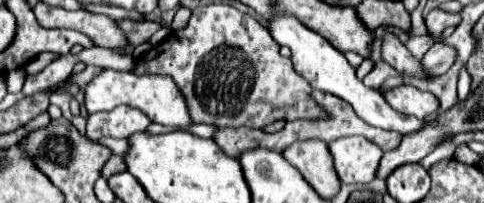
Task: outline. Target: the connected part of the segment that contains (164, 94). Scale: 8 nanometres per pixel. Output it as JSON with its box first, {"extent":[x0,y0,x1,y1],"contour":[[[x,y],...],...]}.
{"extent":[85,70,193,130],"contour":[[[103,70],[97,78],[93,78],[85,88],[85,106],[89,114],[99,110],[111,110],[119,104],[135,106],[141,112],[147,114],[151,122],[157,122],[161,126],[173,126],[179,130],[187,130],[193,120],[189,116],[189,108],[185,102],[185,96],[177,88],[177,84],[169,76],[157,76],[157,74],[129,74],[129,72],[117,72],[117,70]]]}

